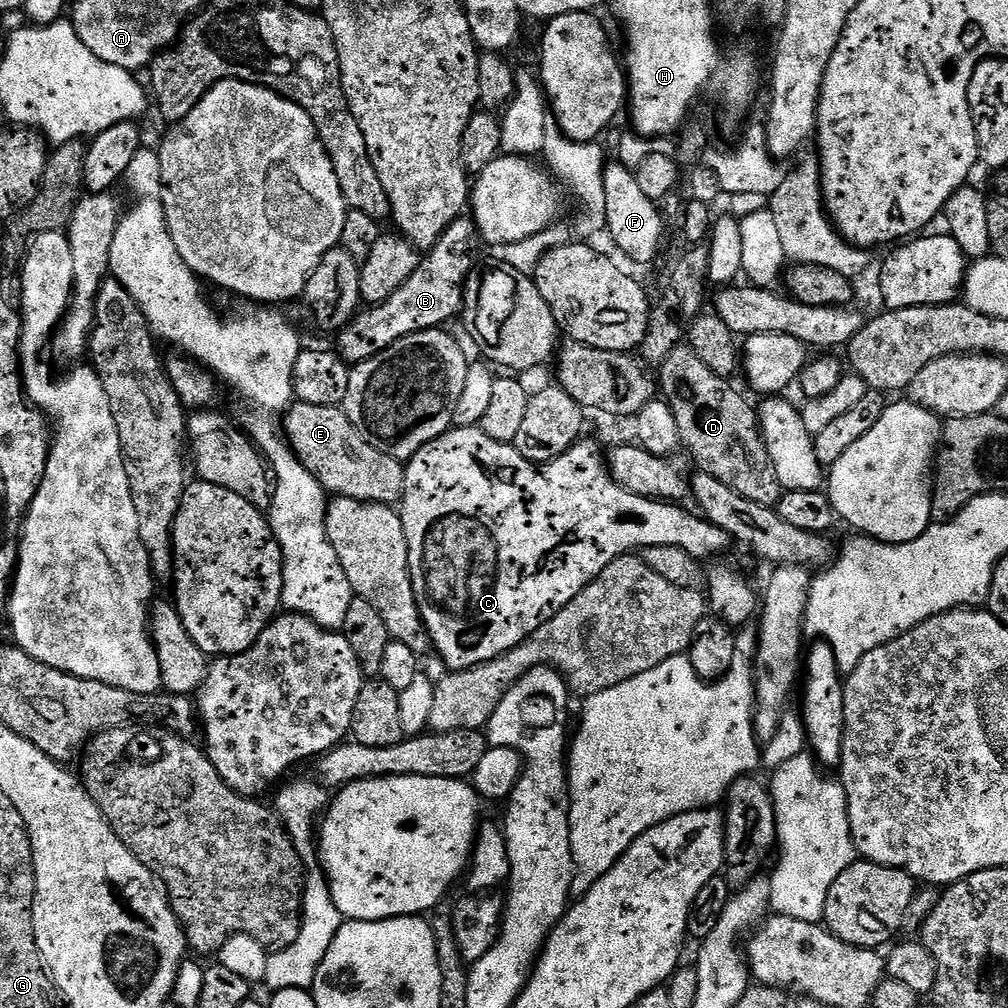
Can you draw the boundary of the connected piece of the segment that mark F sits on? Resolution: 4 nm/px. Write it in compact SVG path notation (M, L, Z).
M619 162L605 165L603 186L606 195L606 232L617 248L638 264L655 260L664 238L664 220L657 203L639 189L635 173Z

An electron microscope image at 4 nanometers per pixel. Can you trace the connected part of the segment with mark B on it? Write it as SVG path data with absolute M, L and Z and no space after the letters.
M471 218L456 220L442 238L438 238L435 246L421 255L418 270L414 270L414 274L410 274L384 304L365 307L345 328L335 333L334 350L350 366L355 366L382 354L382 350L410 334L444 328L447 320L456 320L464 306L464 284L478 263L476 255L480 248L482 241L476 221Z

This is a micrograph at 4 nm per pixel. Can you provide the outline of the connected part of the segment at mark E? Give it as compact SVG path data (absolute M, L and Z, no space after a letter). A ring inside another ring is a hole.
M293 403L283 413L283 435L292 446L292 453L300 459L302 466L314 474L317 482L323 486L325 493L333 497L345 496L358 502L371 504L399 505L404 495L404 469L401 461L382 454L350 422L343 407L310 406Z

